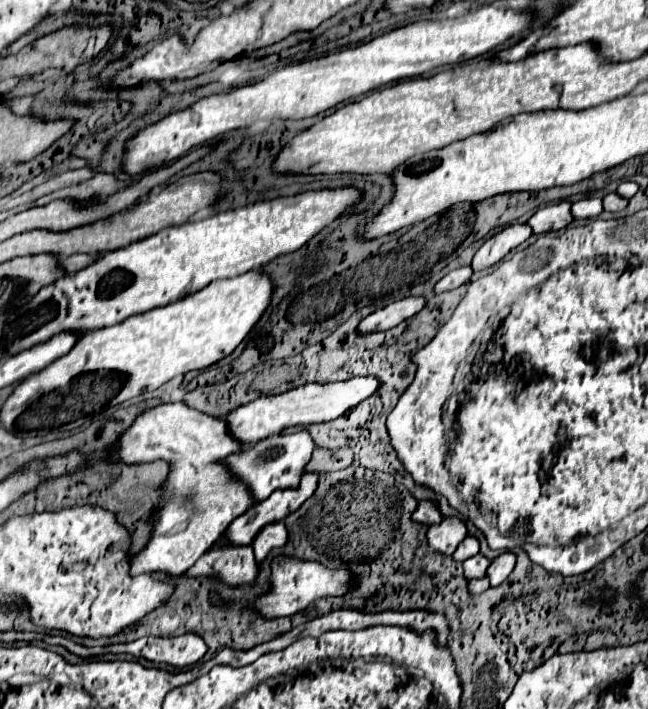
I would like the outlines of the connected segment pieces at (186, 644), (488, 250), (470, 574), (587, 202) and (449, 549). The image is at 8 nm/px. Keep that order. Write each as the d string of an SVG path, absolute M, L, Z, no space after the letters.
M185 633L179 637L141 637L137 641L119 645L117 651L131 653L135 657L141 655L155 663L189 667L205 655L207 645L197 633Z
M509 225L503 231L495 233L493 237L489 237L479 251L473 257L473 271L483 271L487 267L493 267L495 263L499 263L509 251L513 251L515 247L519 247L521 243L525 243L531 237L531 227L529 225Z
M475 555L475 557L467 559L467 561L463 563L465 579L467 579L467 581L471 581L471 579L481 579L481 577L485 575L485 571L487 571L489 565L491 565L491 561L485 559L483 555Z
M583 199L571 205L573 219L595 219L601 215L601 211L601 199Z
M447 517L439 525L429 527L427 531L427 545L435 549L437 553L449 557L457 549L457 545L465 539L467 527L461 519L457 517Z

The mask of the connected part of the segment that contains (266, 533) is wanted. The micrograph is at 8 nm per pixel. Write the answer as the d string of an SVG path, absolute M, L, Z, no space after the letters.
M283 521L271 523L271 525L263 527L261 533L255 537L255 541L253 541L253 545L251 545L251 547L255 549L255 559L257 559L257 563L261 565L261 563L269 557L271 551L283 549L283 547L287 545L287 541L289 541L289 533L287 533Z

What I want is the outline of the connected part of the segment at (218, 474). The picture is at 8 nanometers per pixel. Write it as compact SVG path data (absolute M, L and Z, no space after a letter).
M167 403L143 411L143 415L139 415L135 423L131 423L131 427L127 427L127 431L119 437L119 443L107 449L109 451L107 459L119 459L119 463L125 464L144 463L146 460L152 460L152 454L157 454L157 458L169 461L171 465L167 481L183 483L183 493L167 493L165 505L155 515L149 543L129 559L131 577L141 573L167 573L171 577L183 575L219 539L219 535L227 529L227 525L253 505L249 489L243 483L235 481L231 473L221 465L223 457L237 453L239 449L241 445L229 435L227 423L223 423L223 419L215 419L207 413L191 409L185 403Z

